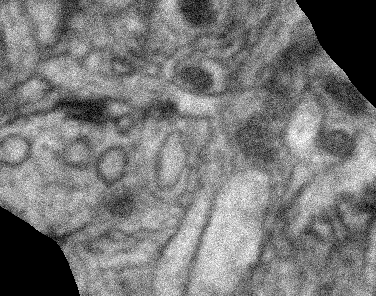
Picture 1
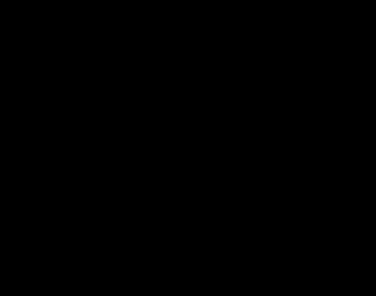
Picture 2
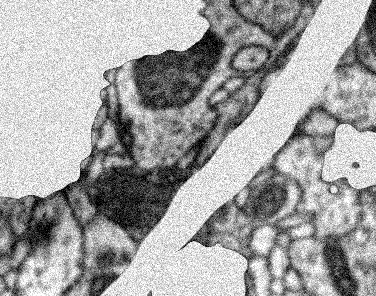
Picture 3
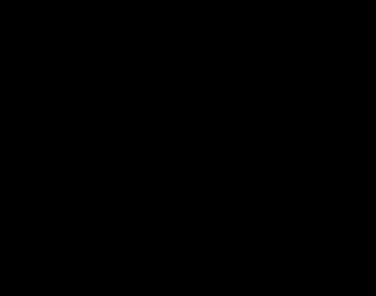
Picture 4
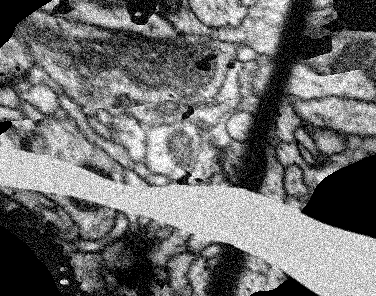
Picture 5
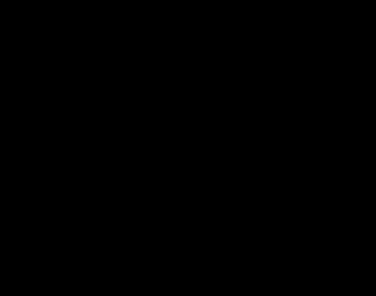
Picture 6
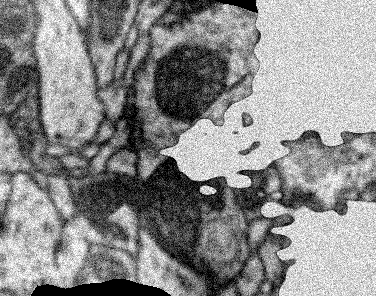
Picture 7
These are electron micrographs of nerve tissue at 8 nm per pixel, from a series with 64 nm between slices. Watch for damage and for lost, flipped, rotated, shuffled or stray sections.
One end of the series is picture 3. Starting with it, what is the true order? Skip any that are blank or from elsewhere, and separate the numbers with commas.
3, 7, 5, 1

